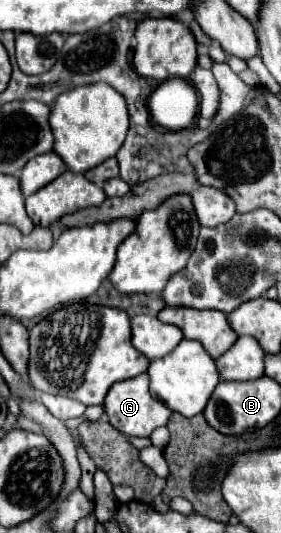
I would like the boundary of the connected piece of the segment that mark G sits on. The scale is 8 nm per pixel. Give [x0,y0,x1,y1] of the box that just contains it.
[103,374,171,438]

